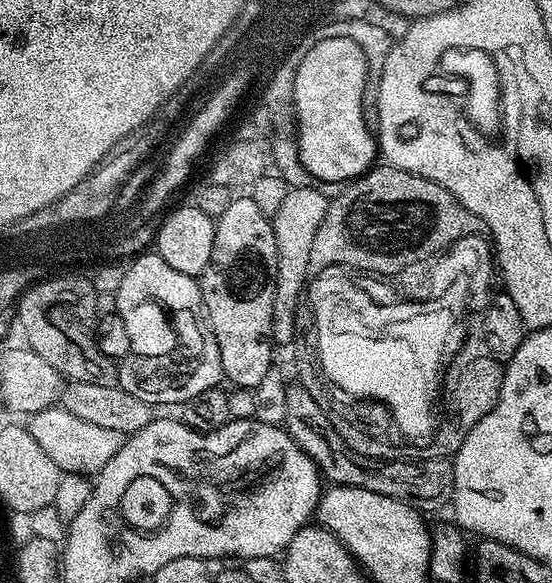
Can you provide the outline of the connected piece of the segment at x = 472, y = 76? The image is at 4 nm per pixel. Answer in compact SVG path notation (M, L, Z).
M479 44L447 46L437 60L433 60L429 78L437 84L441 98L445 98L451 108L457 110L465 126L471 128L479 140L491 144L495 138L499 138L501 112L505 110L505 88L499 62L489 50L483 50Z

